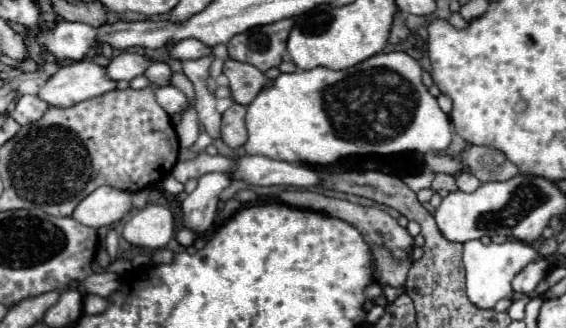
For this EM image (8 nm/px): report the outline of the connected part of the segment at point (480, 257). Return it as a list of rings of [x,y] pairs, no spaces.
[[[509,239],[503,245],[483,245],[481,241],[467,241],[463,251],[463,263],[467,271],[467,297],[481,309],[493,309],[499,299],[513,293],[511,279],[537,259],[541,259],[539,251],[519,239]]]

